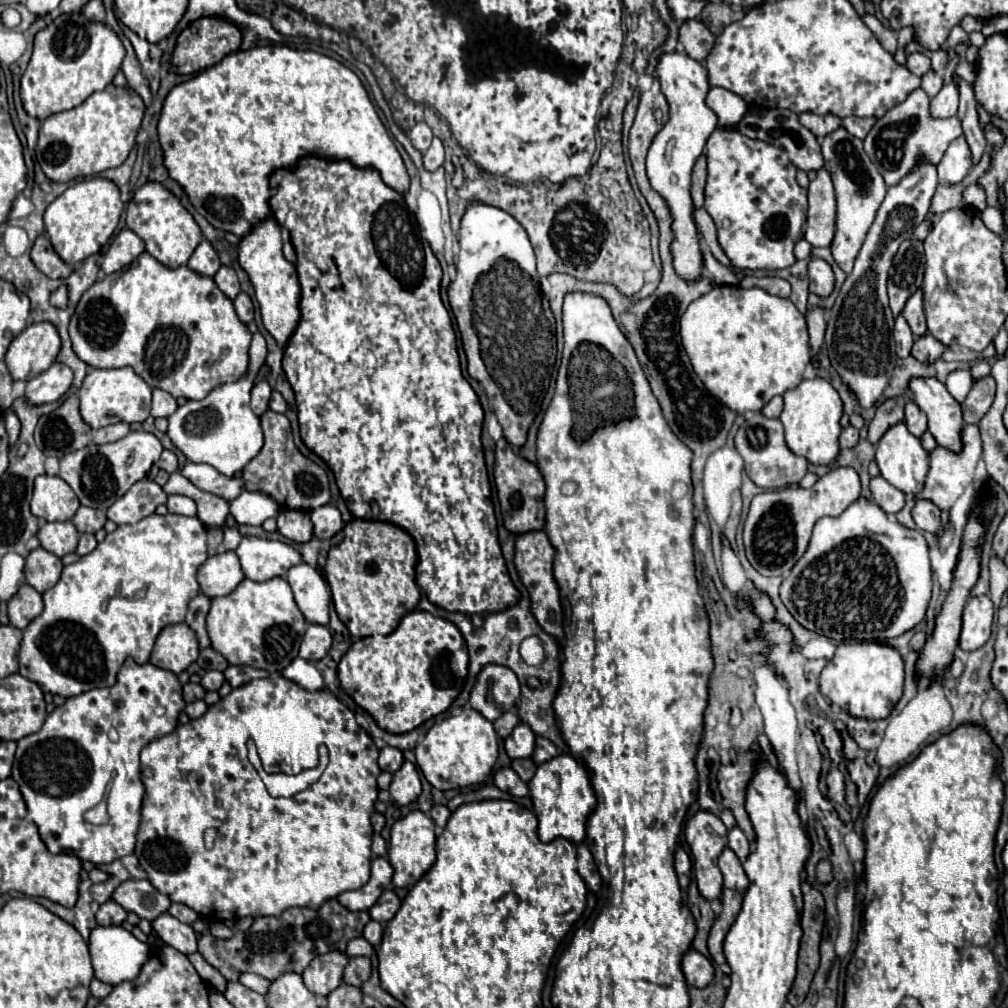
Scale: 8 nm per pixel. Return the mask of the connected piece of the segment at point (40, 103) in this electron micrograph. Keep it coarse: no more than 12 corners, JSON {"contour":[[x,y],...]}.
{"contour":[[83,13],[35,35],[21,77],[43,121],[113,81],[125,47]]}

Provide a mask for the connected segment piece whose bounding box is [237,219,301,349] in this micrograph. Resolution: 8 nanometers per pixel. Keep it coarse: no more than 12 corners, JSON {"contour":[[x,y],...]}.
{"contour":[[273,219],[241,239],[263,325],[285,349],[301,287]]}

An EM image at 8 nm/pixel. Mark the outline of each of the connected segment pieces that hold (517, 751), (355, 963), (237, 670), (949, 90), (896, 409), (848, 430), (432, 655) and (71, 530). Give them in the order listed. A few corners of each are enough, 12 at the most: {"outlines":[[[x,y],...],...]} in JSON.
{"outlines":[[[519,723],[505,739],[511,759],[531,757],[535,733],[527,723]],[[353,957],[343,981],[361,987],[371,975],[369,957]],[[229,665],[223,671],[231,687],[267,677],[263,669],[249,665]],[[945,83],[931,97],[931,117],[957,115],[959,91]],[[887,399],[877,407],[869,423],[871,445],[883,437],[891,425],[903,421],[905,401]],[[851,425],[839,435],[841,447],[855,447],[859,431]],[[411,611],[339,663],[345,693],[389,733],[449,709],[467,645]],[[71,521],[45,523],[37,539],[57,557],[75,551],[79,531]]]}

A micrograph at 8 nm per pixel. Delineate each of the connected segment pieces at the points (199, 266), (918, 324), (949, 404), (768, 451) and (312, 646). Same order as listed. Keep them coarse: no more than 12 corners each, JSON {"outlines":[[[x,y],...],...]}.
{"outlines":[[[207,239],[197,245],[189,265],[201,275],[213,275],[221,267]],[[917,289],[903,307],[915,337],[927,333],[923,291]],[[911,377],[935,441],[961,451],[961,405],[935,377]],[[753,413],[735,435],[745,473],[763,489],[795,485],[809,461],[779,419]],[[309,625],[299,649],[307,661],[331,649],[327,625]]]}

